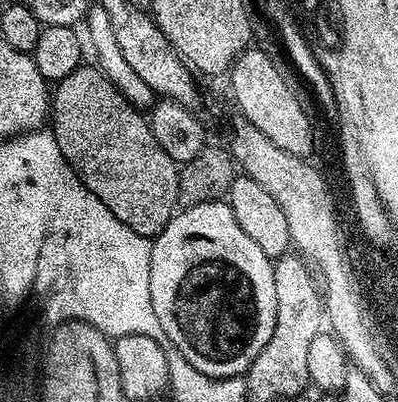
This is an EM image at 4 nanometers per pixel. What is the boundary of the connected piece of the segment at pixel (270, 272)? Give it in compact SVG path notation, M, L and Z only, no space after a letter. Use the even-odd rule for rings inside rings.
M229 201L205 202L179 209L171 218L170 223L153 238L150 247L152 248L152 260L148 268L148 296L152 296L152 308L156 311L156 320L160 320L162 338L173 350L180 352L180 356L184 356L184 360L188 360L192 368L196 368L204 376L237 378L245 375L250 369L252 360L256 360L260 348L268 344L272 336L272 328L276 328L276 280L274 279L273 261L268 256L264 256L260 244L256 244L252 236L247 236L244 228L240 228L240 224L236 224L236 216L232 216Z

